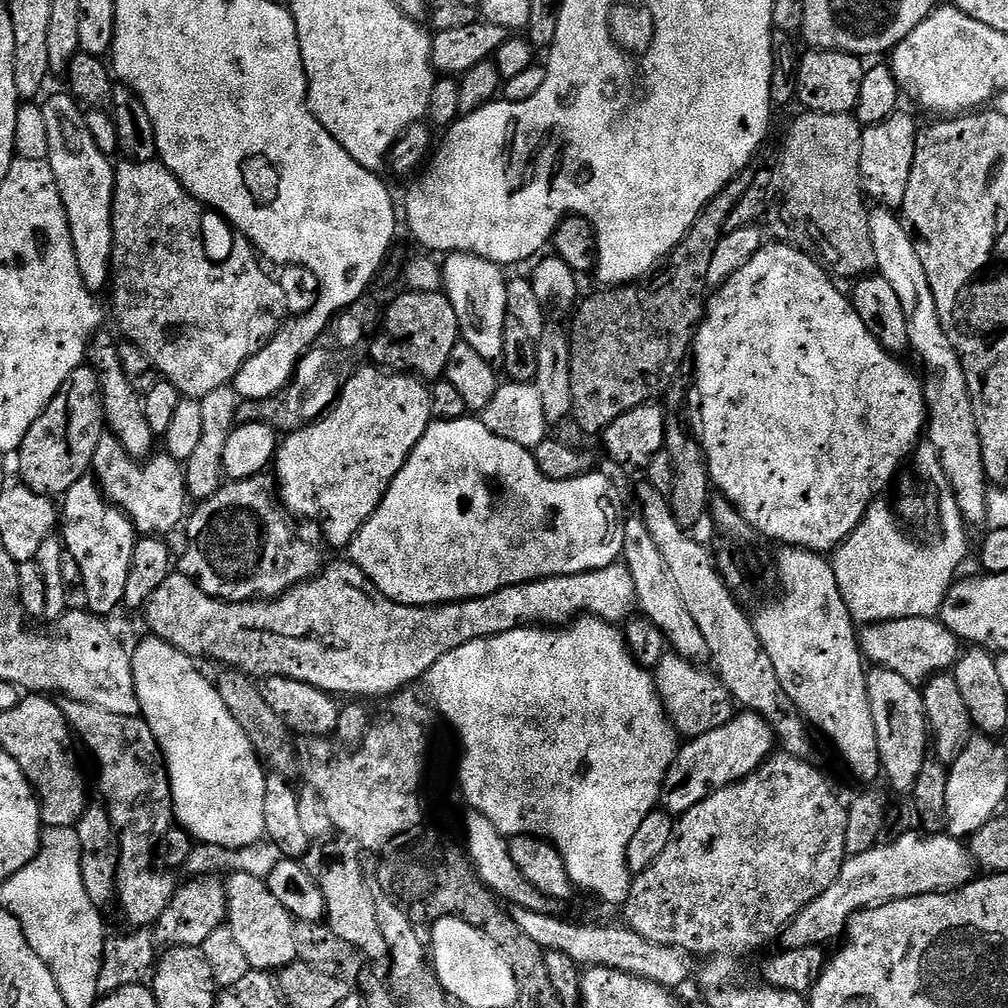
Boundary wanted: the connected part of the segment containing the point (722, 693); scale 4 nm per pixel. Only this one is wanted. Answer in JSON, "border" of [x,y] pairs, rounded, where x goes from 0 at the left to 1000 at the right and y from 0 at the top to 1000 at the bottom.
{"border":[[[666,645],[660,646],[656,655],[649,660],[651,684],[659,706],[667,713],[672,727],[679,732],[704,728],[704,724],[720,720],[720,716],[724,716],[728,709],[726,689],[722,688],[709,666],[699,663]]]}

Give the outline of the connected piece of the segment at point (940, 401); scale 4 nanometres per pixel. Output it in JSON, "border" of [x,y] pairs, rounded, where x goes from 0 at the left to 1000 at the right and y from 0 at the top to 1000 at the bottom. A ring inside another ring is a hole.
{"border":[[[869,204],[862,209],[861,219],[863,240],[867,240],[869,270],[879,276],[879,280],[883,280],[883,285],[891,291],[891,297],[895,299],[895,312],[899,312],[904,348],[909,348],[917,360],[915,380],[920,439],[933,448],[940,484],[943,491],[948,493],[957,521],[975,521],[980,514],[982,480],[974,462],[974,438],[970,438],[970,423],[960,390],[958,371],[946,343],[942,343],[942,335],[938,335],[938,327],[935,327],[931,304],[927,304],[927,292],[923,292],[923,280],[919,280],[919,268],[915,268],[915,259],[912,258],[907,240],[903,232],[899,232],[892,213],[876,204]]]}

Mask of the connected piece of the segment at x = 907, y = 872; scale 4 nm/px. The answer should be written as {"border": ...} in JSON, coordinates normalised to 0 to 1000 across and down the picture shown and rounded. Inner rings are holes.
{"border":[[[901,825],[882,837],[874,835],[850,849],[841,849],[824,879],[778,920],[772,930],[773,939],[800,942],[800,938],[821,938],[824,933],[834,932],[842,911],[860,901],[928,885],[946,885],[964,876],[970,858],[955,832],[939,827],[909,825]]]}

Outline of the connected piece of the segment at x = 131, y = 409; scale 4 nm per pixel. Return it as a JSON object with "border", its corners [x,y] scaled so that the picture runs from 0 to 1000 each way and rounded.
{"border":[[[106,327],[96,329],[87,343],[86,356],[89,358],[90,364],[94,365],[101,383],[103,420],[106,428],[115,433],[117,438],[121,438],[121,442],[134,456],[142,457],[152,451],[153,445],[151,443],[154,440],[156,443],[157,435],[149,427],[149,419],[145,419],[141,390],[133,387],[133,383],[129,383],[129,378],[125,376],[125,370],[121,368],[121,358],[117,355],[119,341],[116,334],[112,333]]]}

